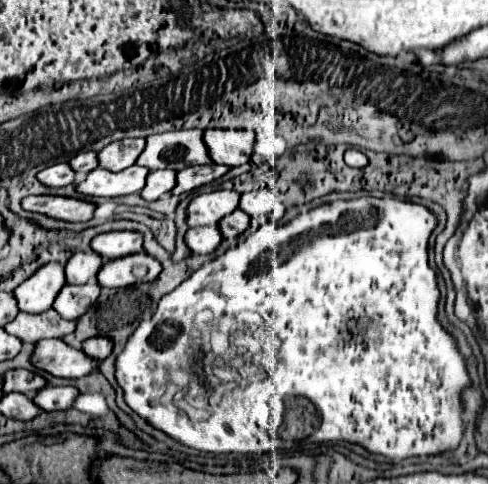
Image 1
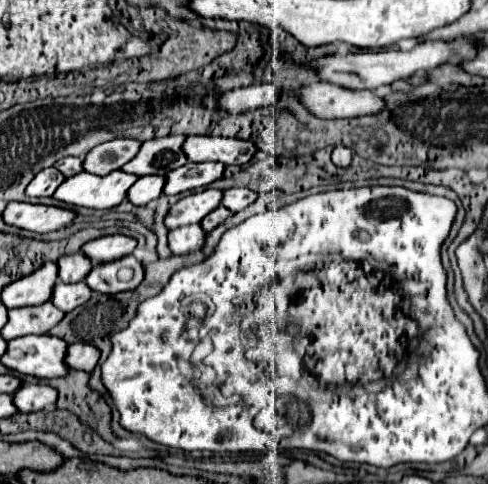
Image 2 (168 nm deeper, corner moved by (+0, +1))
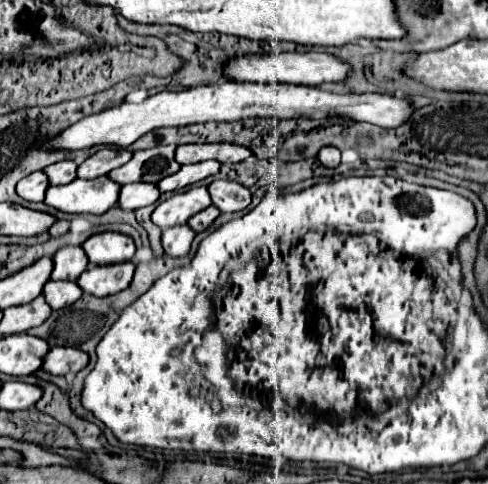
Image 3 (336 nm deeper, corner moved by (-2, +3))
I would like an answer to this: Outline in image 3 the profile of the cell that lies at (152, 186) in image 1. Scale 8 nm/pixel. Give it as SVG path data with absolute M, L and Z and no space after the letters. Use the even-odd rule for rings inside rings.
M139 181L139 185L123 185L121 187L119 205L121 205L121 209L137 211L141 207L155 203L159 199L159 195L161 195L161 191L157 185L143 185L143 181Z

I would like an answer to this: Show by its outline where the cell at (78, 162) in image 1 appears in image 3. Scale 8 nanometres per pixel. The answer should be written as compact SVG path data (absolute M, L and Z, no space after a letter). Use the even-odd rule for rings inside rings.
M61 161L61 163L53 163L45 169L51 185L63 185L63 183L71 183L77 177L77 163L75 161Z

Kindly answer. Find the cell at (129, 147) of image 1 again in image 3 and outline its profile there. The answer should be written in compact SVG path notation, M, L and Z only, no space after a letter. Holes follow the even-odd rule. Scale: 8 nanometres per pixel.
M103 147L91 157L87 157L79 169L77 177L81 179L97 179L101 175L107 175L109 171L125 165L133 157L131 149L115 149L115 147Z

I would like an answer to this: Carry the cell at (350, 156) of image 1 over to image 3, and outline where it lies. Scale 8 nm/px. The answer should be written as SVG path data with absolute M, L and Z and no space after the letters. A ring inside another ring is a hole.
M323 147L319 151L319 161L325 167L337 167L341 163L341 151L337 147Z

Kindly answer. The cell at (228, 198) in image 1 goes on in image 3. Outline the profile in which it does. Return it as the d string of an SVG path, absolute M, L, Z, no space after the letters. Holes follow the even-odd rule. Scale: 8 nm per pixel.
M193 187L185 193L175 193L167 201L163 201L151 215L153 223L161 229L183 225L187 223L195 213L207 209L211 205L211 195L205 187Z

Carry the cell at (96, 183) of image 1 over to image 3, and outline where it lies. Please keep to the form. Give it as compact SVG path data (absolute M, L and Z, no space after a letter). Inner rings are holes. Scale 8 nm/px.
M107 175L93 181L75 179L67 185L53 185L47 189L45 203L65 213L93 213L101 215L117 203L121 185Z

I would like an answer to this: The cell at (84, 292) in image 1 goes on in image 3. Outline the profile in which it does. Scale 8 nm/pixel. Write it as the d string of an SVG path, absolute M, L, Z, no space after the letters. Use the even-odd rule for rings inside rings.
M47 281L43 287L43 297L53 309L73 305L81 295L83 295L81 287L71 281Z

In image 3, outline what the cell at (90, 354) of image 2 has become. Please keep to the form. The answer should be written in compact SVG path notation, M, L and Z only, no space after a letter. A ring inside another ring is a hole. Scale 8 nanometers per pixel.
M53 347L45 361L43 369L51 375L65 375L65 373L77 373L89 363L89 355L75 347Z

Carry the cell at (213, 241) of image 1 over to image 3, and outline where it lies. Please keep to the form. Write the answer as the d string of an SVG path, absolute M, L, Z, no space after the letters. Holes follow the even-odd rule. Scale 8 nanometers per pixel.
M179 225L171 229L163 229L163 249L167 255L183 257L189 253L191 241L195 237L195 231L189 225Z

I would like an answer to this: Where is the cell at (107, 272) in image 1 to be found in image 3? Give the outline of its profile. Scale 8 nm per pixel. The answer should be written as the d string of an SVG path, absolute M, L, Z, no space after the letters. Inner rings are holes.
M131 261L123 265L99 265L89 267L81 277L77 279L77 285L95 297L109 297L113 293L119 293L127 289L131 283L131 277L135 273L135 265Z

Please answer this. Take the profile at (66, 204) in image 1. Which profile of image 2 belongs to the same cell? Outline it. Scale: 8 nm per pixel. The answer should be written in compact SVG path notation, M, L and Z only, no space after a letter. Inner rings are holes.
M9 203L3 211L3 221L7 225L35 231L35 233L49 233L57 231L73 221L75 213L61 207L47 207L47 205L31 205L31 203Z

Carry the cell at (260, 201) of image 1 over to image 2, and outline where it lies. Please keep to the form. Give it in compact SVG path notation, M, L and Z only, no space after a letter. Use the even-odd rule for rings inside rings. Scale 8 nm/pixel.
M225 189L221 205L227 207L229 211L237 213L237 211L243 211L245 207L249 207L255 199L257 199L257 193L251 189Z

